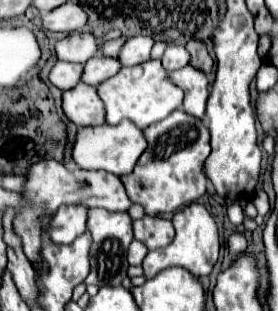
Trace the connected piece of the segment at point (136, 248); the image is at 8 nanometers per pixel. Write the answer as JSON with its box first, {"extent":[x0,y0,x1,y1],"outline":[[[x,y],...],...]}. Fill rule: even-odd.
{"extent":[128,240,148,266],"outline":[[[134,240],[130,244],[130,250],[128,250],[128,262],[130,262],[130,266],[140,266],[142,260],[144,260],[144,256],[146,256],[146,252],[148,250],[138,240]]]}

